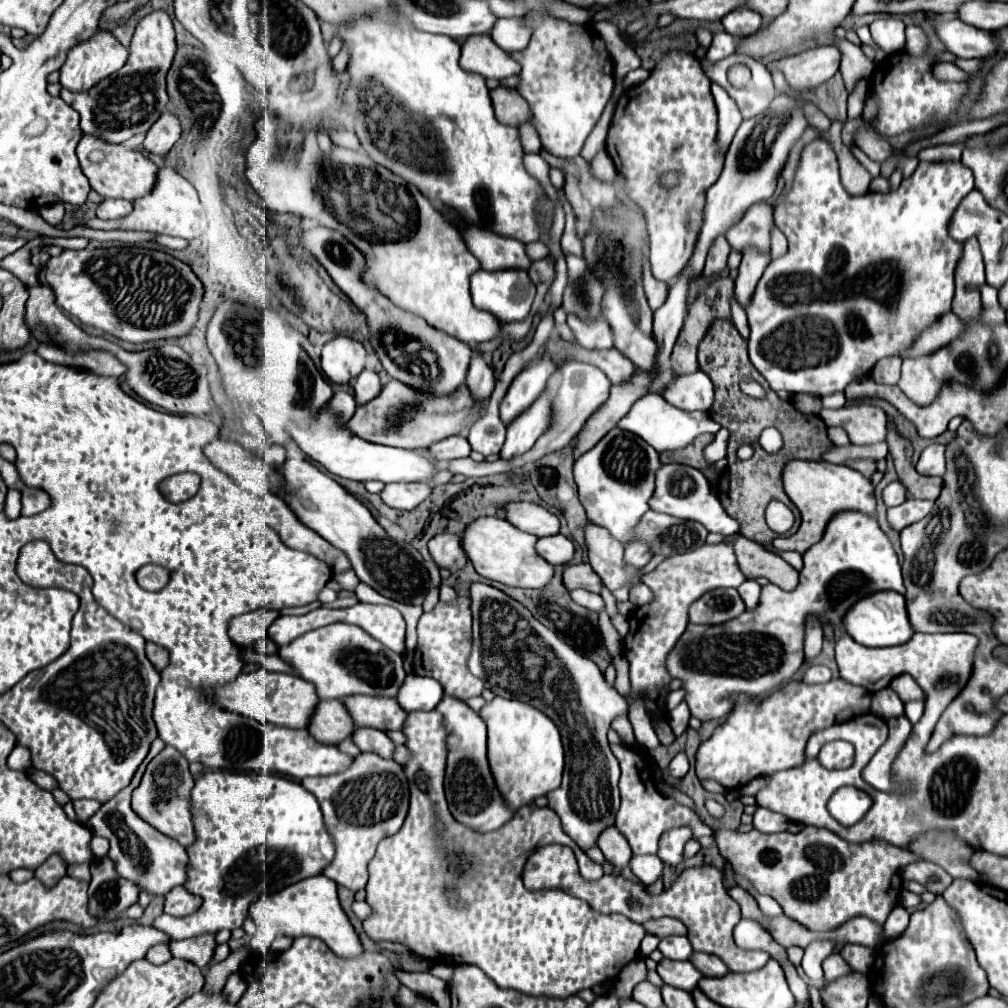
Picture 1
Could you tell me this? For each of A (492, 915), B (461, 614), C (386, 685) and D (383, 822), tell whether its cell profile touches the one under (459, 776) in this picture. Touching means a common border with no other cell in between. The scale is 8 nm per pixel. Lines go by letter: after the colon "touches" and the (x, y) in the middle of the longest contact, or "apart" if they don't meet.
A: touches (444, 789)
B: touches (454, 697)
C: apart
D: apart

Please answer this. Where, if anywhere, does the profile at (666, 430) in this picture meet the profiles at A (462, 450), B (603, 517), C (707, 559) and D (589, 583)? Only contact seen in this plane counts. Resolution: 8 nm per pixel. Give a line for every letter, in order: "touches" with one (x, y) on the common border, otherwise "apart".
A: apart
B: touches (639, 437)
C: apart
D: apart

